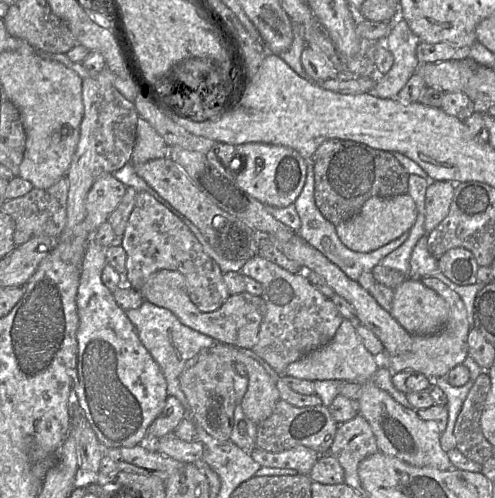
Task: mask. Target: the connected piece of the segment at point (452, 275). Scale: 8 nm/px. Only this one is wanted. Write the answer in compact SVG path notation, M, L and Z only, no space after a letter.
M465 248L448 250L437 259L437 265L439 270L457 285L467 286L478 282L479 265L474 255Z

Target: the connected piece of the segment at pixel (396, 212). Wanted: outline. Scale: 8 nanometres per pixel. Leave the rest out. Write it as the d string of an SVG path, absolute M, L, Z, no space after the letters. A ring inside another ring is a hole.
M409 193L389 198L372 197L354 217L337 224L335 228L341 242L350 250L369 253L409 232L416 217L416 204Z

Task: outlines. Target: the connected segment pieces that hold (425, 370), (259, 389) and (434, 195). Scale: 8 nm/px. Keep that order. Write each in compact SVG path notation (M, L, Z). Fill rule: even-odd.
M424 278L421 282L437 292L447 302L449 317L445 326L435 334L413 336L409 350L395 356L384 354L381 360L392 373L413 370L435 380L440 377L446 377L452 368L464 363L468 356L468 334L471 325L464 303L456 292L437 278Z
M218 343L201 353L212 354L233 365L236 362L245 365L248 372L248 387L240 406L247 418L258 425L272 414L281 398L276 382L264 367L255 359L239 352L239 349L241 348Z
M430 181L425 199L425 235L433 231L448 215L454 195L454 184Z

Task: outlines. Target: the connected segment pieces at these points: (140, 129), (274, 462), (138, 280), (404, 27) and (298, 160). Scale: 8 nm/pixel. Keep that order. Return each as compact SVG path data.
M139 116L136 127L136 141L130 158L133 165L142 164L150 160L165 158L169 154L169 147L155 129Z
M297 446L278 453L267 452L255 447L249 455L263 467L292 469L308 476L320 456L306 446Z
M146 192L136 194L135 206L128 219L121 247L126 253L125 283L135 290L160 270L177 271L183 275L187 294L197 309L204 313L217 310L230 293L223 272L210 258L188 227L165 206Z
M399 10L396 17L389 22L390 30L386 37L383 39L383 45L392 53L393 55L393 66L390 71L382 76L381 79L376 80L376 84L371 91L371 93L381 99L391 99L396 98L399 91L406 84L408 79L413 73L416 72L420 63L416 56L416 49L420 42L419 37L410 29L406 20L399 16Z
M264 143L236 145L237 153L245 160L242 171L232 180L248 195L264 205L285 208L294 204L306 179L307 160L292 148Z

